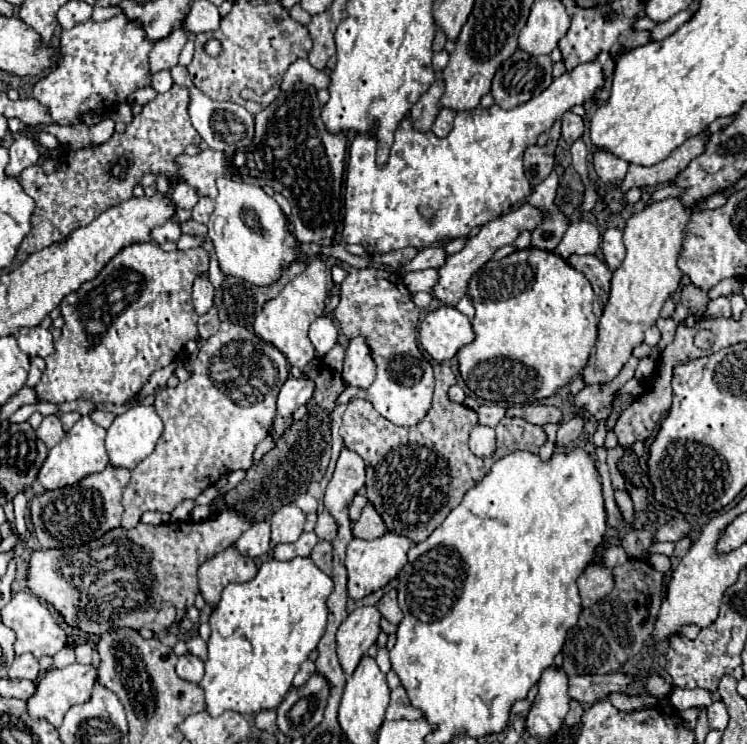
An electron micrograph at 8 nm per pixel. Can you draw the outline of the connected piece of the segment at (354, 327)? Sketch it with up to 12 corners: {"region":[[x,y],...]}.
{"region":[[353,269],[333,311],[377,363],[365,399],[391,423],[431,409],[433,367],[401,275]]}

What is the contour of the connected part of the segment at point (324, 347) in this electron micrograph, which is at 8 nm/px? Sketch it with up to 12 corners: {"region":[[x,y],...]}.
{"region":[[329,315],[317,317],[309,339],[317,355],[337,343],[339,327]]}

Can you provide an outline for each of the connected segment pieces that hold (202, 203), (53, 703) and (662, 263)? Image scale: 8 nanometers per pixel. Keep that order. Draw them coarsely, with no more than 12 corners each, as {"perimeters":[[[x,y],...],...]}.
{"perimeters":[[[201,197],[193,207],[193,221],[207,223],[213,199]],[[93,665],[51,667],[27,699],[33,719],[59,727],[71,705],[87,703]],[[649,203],[627,221],[587,385],[611,381],[683,273],[693,205]]]}

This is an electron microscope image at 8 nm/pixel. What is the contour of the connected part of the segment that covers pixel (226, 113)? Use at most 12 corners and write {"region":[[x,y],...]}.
{"region":[[173,67],[175,85],[189,91],[189,117],[215,151],[247,147],[253,115],[231,101],[213,101]]}

